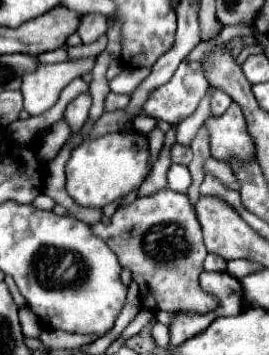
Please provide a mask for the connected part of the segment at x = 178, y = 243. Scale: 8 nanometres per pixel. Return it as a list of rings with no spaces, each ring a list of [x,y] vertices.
[[[162,188],[150,196],[136,198],[128,206],[120,206],[108,224],[96,222],[90,228],[94,236],[102,238],[108,248],[116,252],[118,262],[130,268],[132,278],[140,286],[144,308],[152,312],[208,312],[218,306],[218,300],[198,286],[202,262],[208,252],[202,242],[200,222],[186,194]]]

